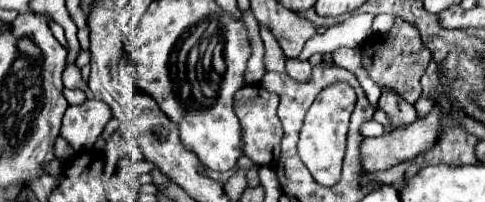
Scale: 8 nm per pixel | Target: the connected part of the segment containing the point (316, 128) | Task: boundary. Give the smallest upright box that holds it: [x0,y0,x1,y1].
[297,82,356,186]

